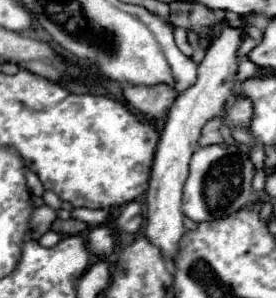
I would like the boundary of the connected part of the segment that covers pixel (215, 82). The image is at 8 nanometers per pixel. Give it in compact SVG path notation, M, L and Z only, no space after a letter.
M223 20L221 32L211 42L211 46L205 52L205 58L199 64L197 82L177 96L167 116L167 124L161 132L161 140L157 144L155 162L153 162L153 174L151 174L149 188L147 188L147 208L149 210L147 210L145 236L155 246L159 246L167 258L175 256L179 240L185 232L183 212L181 212L181 188L189 174L189 160L199 146L199 134L201 134L203 124L215 116L221 116L225 102L233 96L235 76L239 70L237 50L239 50L239 44L243 42L243 36L247 36L243 26L231 26L229 20Z

